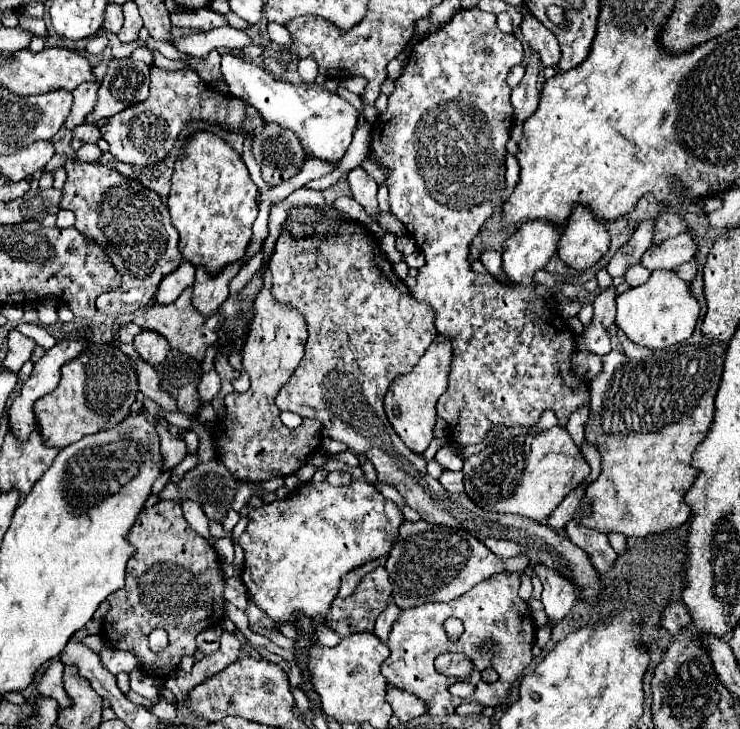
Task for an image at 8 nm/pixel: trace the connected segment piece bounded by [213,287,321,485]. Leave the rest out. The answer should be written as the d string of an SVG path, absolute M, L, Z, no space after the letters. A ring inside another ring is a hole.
M265 287L255 299L255 317L251 321L249 337L243 347L243 369L249 373L251 387L247 393L225 397L227 413L213 427L213 441L217 459L227 465L235 481L265 483L273 477L287 477L307 463L321 447L321 423L303 419L299 427L289 429L279 419L275 395L287 383L297 363L303 357L303 343L307 341L307 325L299 311L279 305L271 289Z

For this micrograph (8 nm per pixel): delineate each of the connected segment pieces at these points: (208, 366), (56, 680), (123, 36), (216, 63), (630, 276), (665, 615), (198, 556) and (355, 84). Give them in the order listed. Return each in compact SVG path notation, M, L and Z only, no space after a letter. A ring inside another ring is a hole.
M209 347L207 355L205 355L205 361L203 361L203 377L199 381L199 399L201 399L201 405L207 405L213 397L217 397L219 387L221 387L221 379L217 375L217 371L213 369L213 361L211 361L213 357L215 357L215 351Z
M53 661L49 665L49 669L45 671L45 675L41 677L39 685L37 685L37 691L45 697L51 697L59 703L61 709L69 707L71 705L71 699L67 697L65 689L63 689L63 681L61 681L61 675L63 675L63 663L61 661Z
M127 1L123 5L123 17L125 17L125 23L123 23L121 31L117 33L117 37L119 37L121 43L131 43L131 41L137 39L137 33L143 27L143 21L141 21L141 15L139 15L135 3Z
M213 50L207 55L207 57L194 58L187 63L199 73L199 77L204 83L212 83L222 77L220 72L220 62L221 56L216 50Z
M633 265L631 269L627 269L627 273L625 273L625 281L631 285L631 287L635 287L635 285L643 285L647 279L649 279L649 271L647 269L643 269L641 265Z
M671 603L671 605L667 605L665 609L663 609L663 613L661 613L661 625L671 633L671 635L675 635L675 631L679 631L679 627L683 629L683 625L685 623L689 623L691 619L689 619L689 615L687 615L687 611L685 611L685 607L681 605L681 603Z
M159 501L141 511L127 533L127 541L135 547L135 555L127 561L125 587L107 597L111 609L103 619L101 633L111 647L133 653L145 673L167 677L177 669L183 655L195 653L195 637L225 617L221 563L207 541L189 527L181 503L175 501ZM155 627L169 633L169 645L159 653L149 651L147 643L147 635Z
M349 77L349 79L339 81L339 85L353 91L353 93L357 93L357 95L361 95L363 89L365 89L365 79L363 77Z

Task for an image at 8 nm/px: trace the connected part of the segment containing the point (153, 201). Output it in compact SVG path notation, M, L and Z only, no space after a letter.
M67 159L65 171L67 181L63 185L65 195L61 209L75 213L75 229L93 237L123 277L117 291L99 295L97 311L109 319L115 319L145 307L155 297L163 277L173 273L183 259L177 247L177 231L169 219L169 209L157 193L143 189L143 185L123 177L111 167Z

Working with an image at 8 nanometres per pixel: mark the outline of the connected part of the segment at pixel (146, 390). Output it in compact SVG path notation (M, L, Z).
M129 357L129 359L131 359L131 363L135 363L135 373L137 373L137 379L139 379L139 391L141 391L147 399L159 403L163 409L167 409L167 411L177 411L175 399L173 399L171 395L167 395L165 391L161 391L161 387L159 387L159 377L157 377L155 369L153 369L149 363L141 361L141 359L133 359L133 357Z

